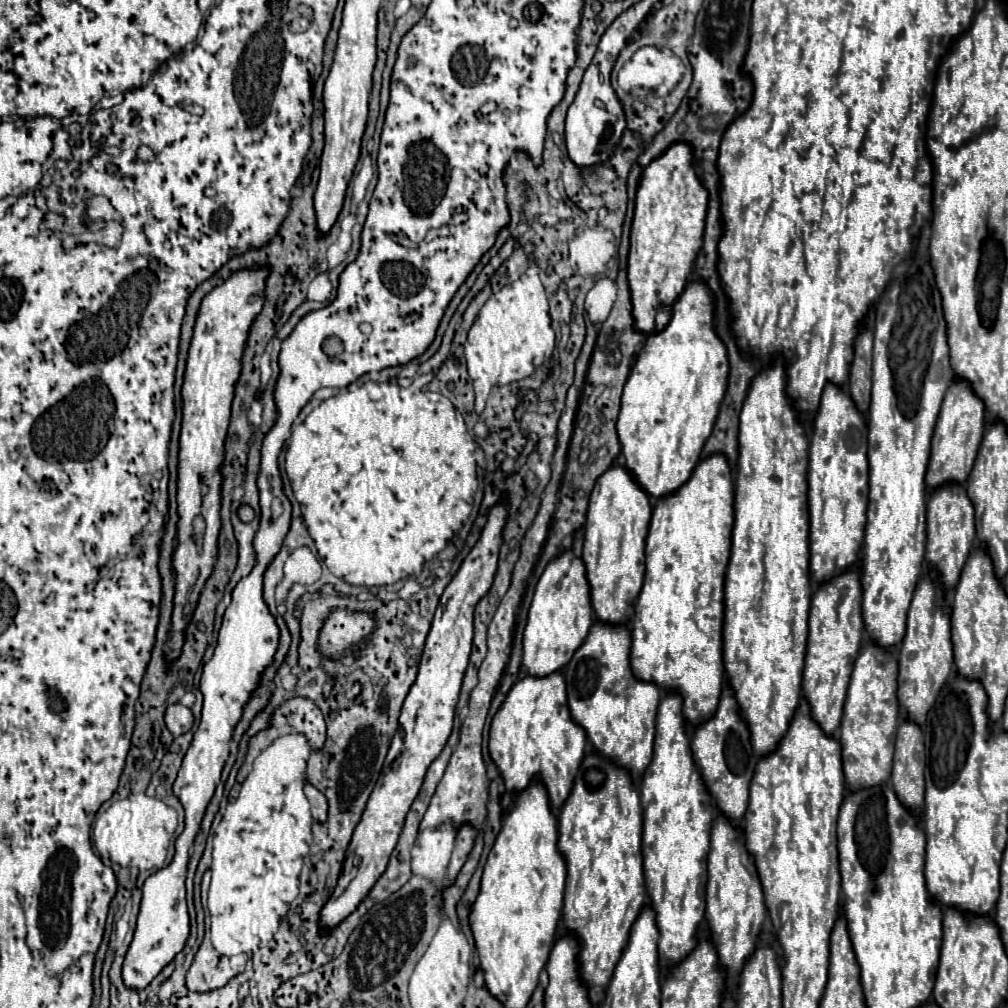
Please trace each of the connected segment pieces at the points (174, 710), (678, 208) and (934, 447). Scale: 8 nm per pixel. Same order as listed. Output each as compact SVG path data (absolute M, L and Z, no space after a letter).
M179 703L167 707L167 711L165 711L165 725L175 737L187 733L193 727L193 723L195 723L195 717L193 717L191 709L187 709L187 707L179 705Z
M675 143L643 171L637 191L627 267L635 331L659 333L671 321L671 305L683 293L703 245L705 211L707 191L693 171L691 149L685 143Z
M953 381L945 393L945 399L937 417L937 425L935 425L935 435L931 441L931 457L929 457L929 467L925 473L927 487L935 489L935 485L943 485L943 481L965 483L973 469L983 435L985 435L983 401L975 397L969 383Z

